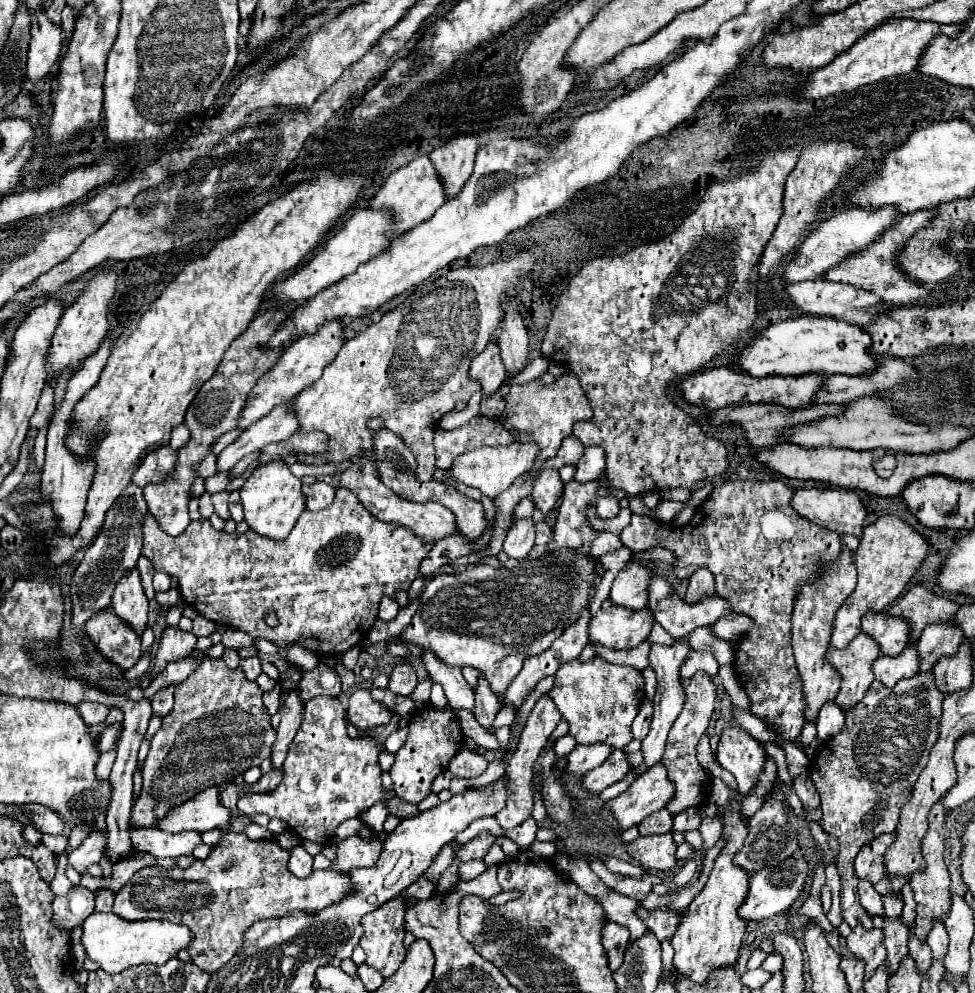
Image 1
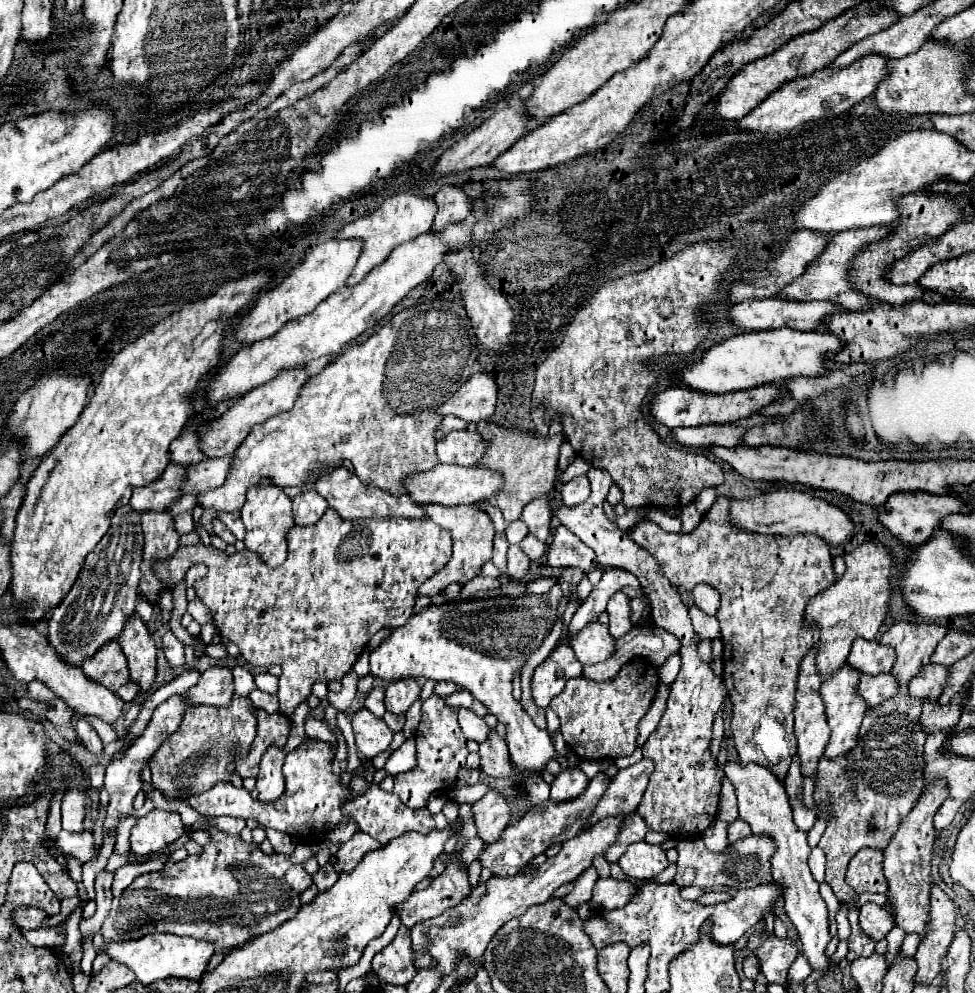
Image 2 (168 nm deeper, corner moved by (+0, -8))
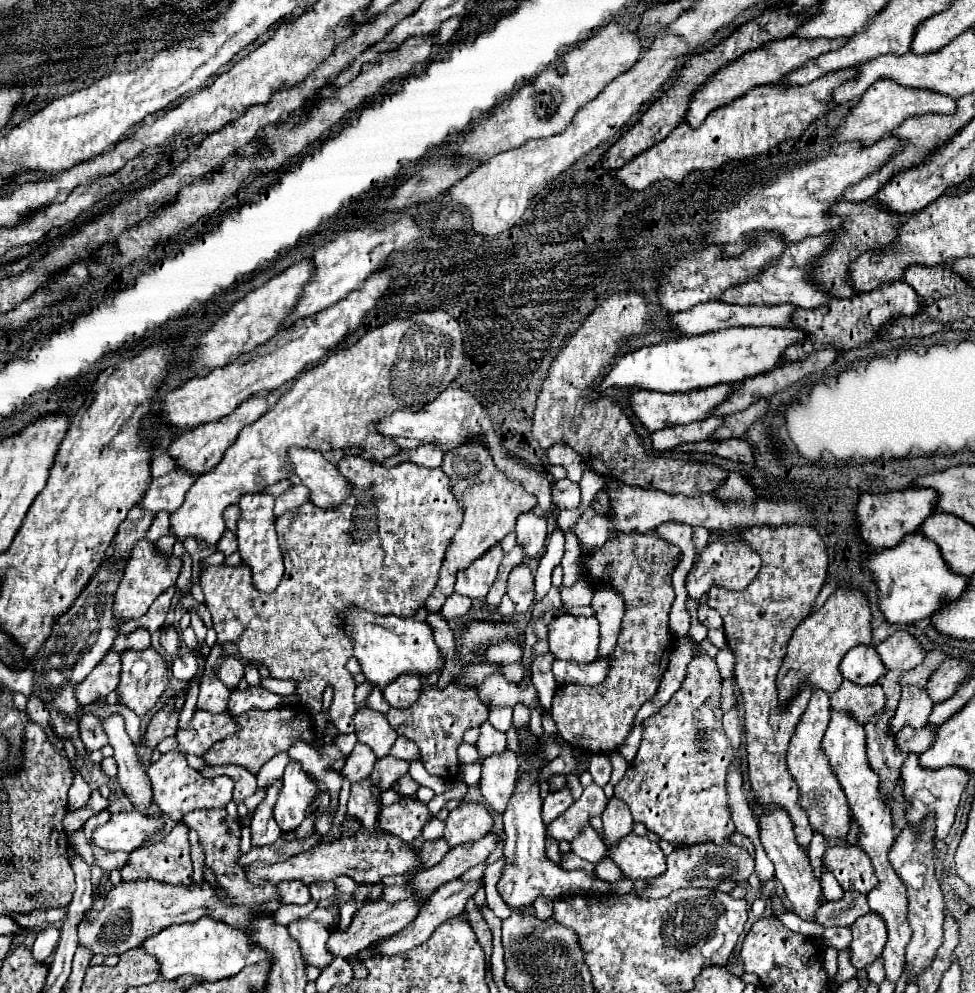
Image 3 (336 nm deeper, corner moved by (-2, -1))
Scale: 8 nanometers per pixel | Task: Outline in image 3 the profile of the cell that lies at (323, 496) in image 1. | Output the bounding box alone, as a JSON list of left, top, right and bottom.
[275,485,309,515]

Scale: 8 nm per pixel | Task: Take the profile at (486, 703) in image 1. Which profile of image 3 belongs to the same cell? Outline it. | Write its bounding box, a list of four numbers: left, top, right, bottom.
[481,749,519,813]

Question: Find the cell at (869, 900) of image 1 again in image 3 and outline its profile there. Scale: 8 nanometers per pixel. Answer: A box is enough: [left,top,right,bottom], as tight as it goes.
[851,913,887,969]

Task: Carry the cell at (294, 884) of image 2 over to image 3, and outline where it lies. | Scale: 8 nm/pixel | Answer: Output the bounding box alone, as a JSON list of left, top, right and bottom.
[279,879,311,903]

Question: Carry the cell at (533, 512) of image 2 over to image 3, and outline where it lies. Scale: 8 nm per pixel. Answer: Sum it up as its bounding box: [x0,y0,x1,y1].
[515,509,547,559]

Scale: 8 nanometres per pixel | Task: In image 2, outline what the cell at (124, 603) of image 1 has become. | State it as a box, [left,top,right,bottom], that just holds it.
[117,614,157,694]

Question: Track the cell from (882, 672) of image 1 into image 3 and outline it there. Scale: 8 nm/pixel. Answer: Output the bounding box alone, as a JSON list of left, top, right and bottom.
[831,681,885,723]

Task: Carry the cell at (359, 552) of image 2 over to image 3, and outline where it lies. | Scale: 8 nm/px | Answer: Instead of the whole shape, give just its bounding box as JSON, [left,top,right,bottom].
[201,457,463,733]

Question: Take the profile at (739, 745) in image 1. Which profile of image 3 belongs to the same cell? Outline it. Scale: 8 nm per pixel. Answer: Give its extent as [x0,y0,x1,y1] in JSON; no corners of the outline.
[751,799,821,921]

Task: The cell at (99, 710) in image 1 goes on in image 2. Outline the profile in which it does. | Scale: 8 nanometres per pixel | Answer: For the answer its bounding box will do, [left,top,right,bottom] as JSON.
[77,718,103,754]

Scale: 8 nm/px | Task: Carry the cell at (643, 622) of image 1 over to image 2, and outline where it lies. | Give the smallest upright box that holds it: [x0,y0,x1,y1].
[569,622,615,664]

